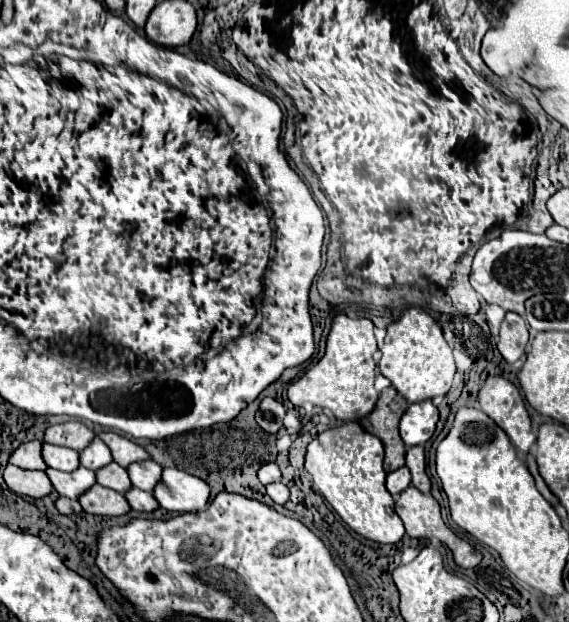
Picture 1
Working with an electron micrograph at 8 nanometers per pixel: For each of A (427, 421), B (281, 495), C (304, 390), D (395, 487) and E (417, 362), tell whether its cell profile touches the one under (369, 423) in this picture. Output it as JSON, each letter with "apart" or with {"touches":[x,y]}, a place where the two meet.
{"A":{"touches":[399,432]},"B":"apart","C":{"touches":[371,410]},"D":{"touches":[395,469]},"E":{"touches":[400,393]}}

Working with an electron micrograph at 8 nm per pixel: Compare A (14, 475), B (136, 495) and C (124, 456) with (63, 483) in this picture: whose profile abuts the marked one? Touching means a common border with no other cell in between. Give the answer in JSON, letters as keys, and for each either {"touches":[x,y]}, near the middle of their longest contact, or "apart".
{"A":{"touches":[49,479]},"B":"apart","C":"apart"}

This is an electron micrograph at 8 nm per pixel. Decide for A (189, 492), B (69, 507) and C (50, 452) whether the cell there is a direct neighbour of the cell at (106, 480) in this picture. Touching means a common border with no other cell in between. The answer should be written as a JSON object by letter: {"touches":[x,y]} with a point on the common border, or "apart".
{"A":"apart","B":"apart","C":"apart"}

